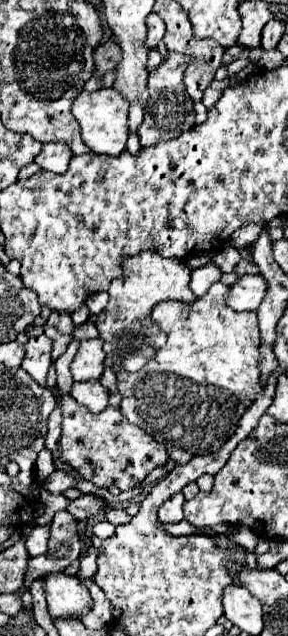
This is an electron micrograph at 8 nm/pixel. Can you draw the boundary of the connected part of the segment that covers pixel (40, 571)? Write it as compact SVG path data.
M59 510L53 516L48 540L49 551L43 556L29 558L21 592L27 592L39 577L51 572L62 572L79 558L81 536L77 532L77 524L79 520L73 518L73 514L69 514L67 510Z

